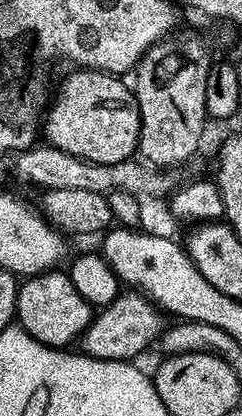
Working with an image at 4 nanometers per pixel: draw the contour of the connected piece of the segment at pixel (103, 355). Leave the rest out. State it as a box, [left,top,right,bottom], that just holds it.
[82,291,165,362]

